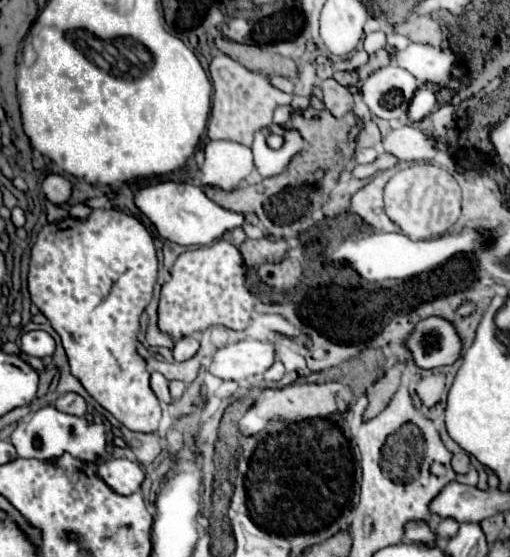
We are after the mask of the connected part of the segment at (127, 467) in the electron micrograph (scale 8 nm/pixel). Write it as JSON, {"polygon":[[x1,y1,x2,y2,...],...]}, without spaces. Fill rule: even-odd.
{"polygon":[[108,459,98,465,98,475,120,495,138,491,144,481,144,469,130,459]]}

